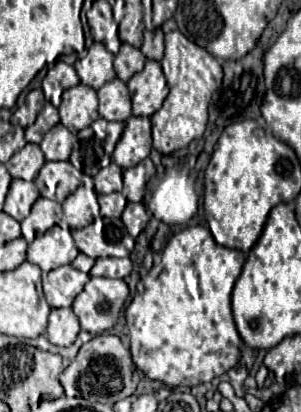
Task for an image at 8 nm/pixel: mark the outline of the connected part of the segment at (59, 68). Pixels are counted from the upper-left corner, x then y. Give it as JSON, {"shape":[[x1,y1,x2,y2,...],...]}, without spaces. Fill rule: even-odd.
{"shape":[[58,60,55,66,48,70,41,88,45,99,55,107,59,107,65,88,77,86,79,83,80,79,74,66]]}

